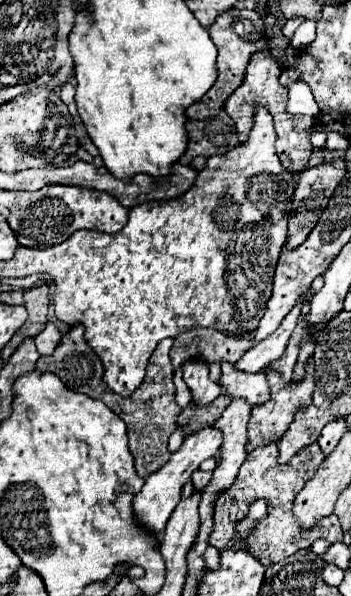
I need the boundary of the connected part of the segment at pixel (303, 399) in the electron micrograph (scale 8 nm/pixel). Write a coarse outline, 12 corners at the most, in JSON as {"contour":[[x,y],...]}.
{"contour":[[313,357],[305,375],[285,383],[267,369],[271,399],[253,407],[247,451],[279,439],[315,389]]}

